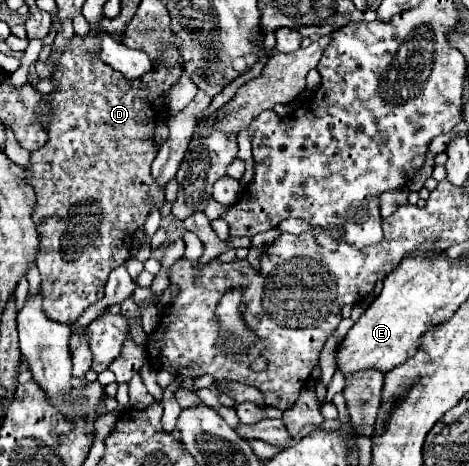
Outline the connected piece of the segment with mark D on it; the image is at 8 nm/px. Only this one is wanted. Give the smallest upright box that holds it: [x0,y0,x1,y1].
[24,30,182,326]

